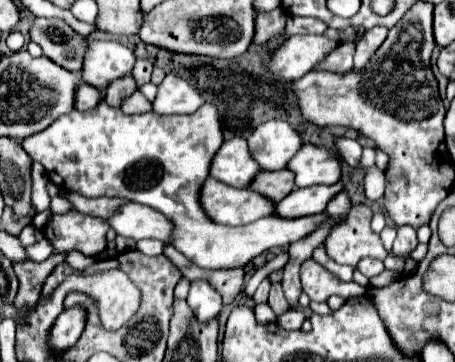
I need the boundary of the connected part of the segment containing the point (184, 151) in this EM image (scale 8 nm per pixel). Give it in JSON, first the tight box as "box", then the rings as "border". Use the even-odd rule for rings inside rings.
{"box":[21,102,329,270],"border":[[[101,102],[89,112],[73,110],[57,118],[49,128],[21,144],[33,160],[43,164],[49,178],[69,192],[85,198],[119,196],[163,212],[175,224],[173,246],[207,270],[245,266],[261,252],[303,240],[329,220],[327,212],[301,218],[271,214],[247,226],[223,226],[209,218],[201,206],[201,186],[209,178],[215,152],[223,144],[223,128],[213,104],[203,104],[189,116],[161,116],[153,110],[127,116]]]}

